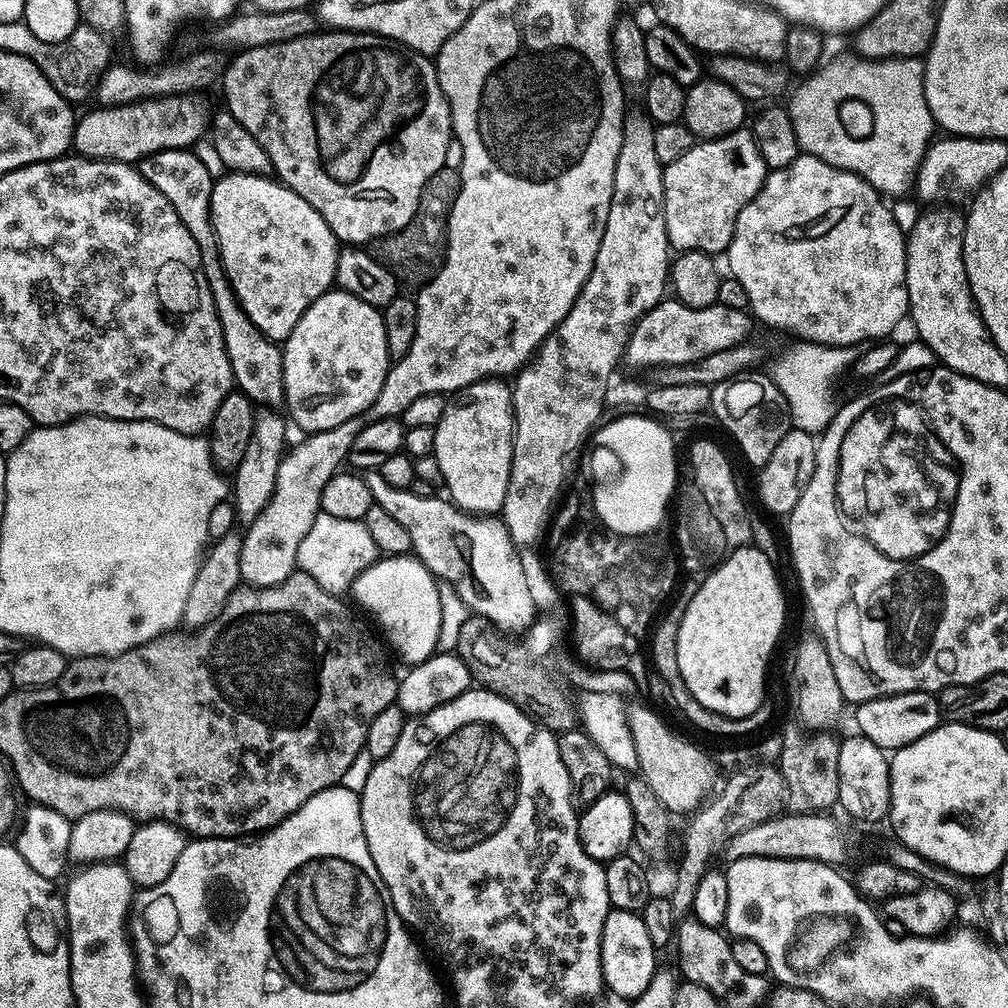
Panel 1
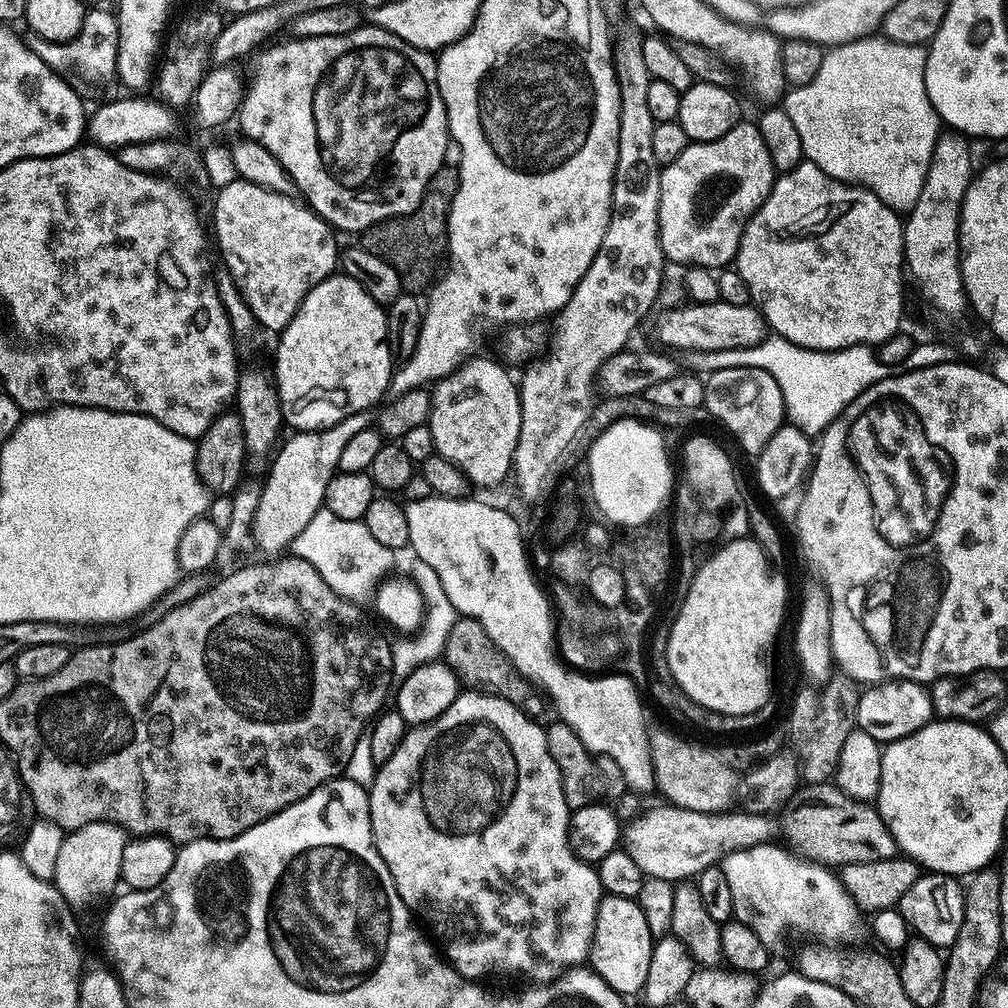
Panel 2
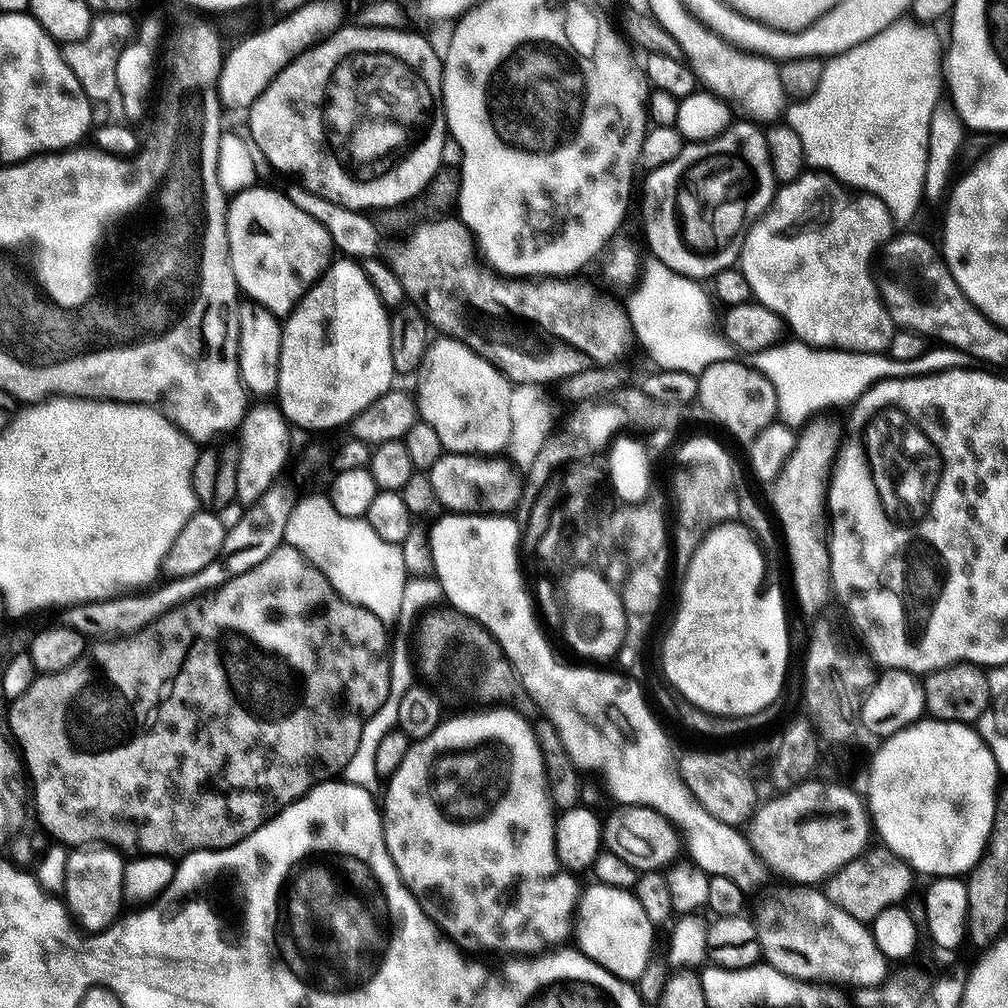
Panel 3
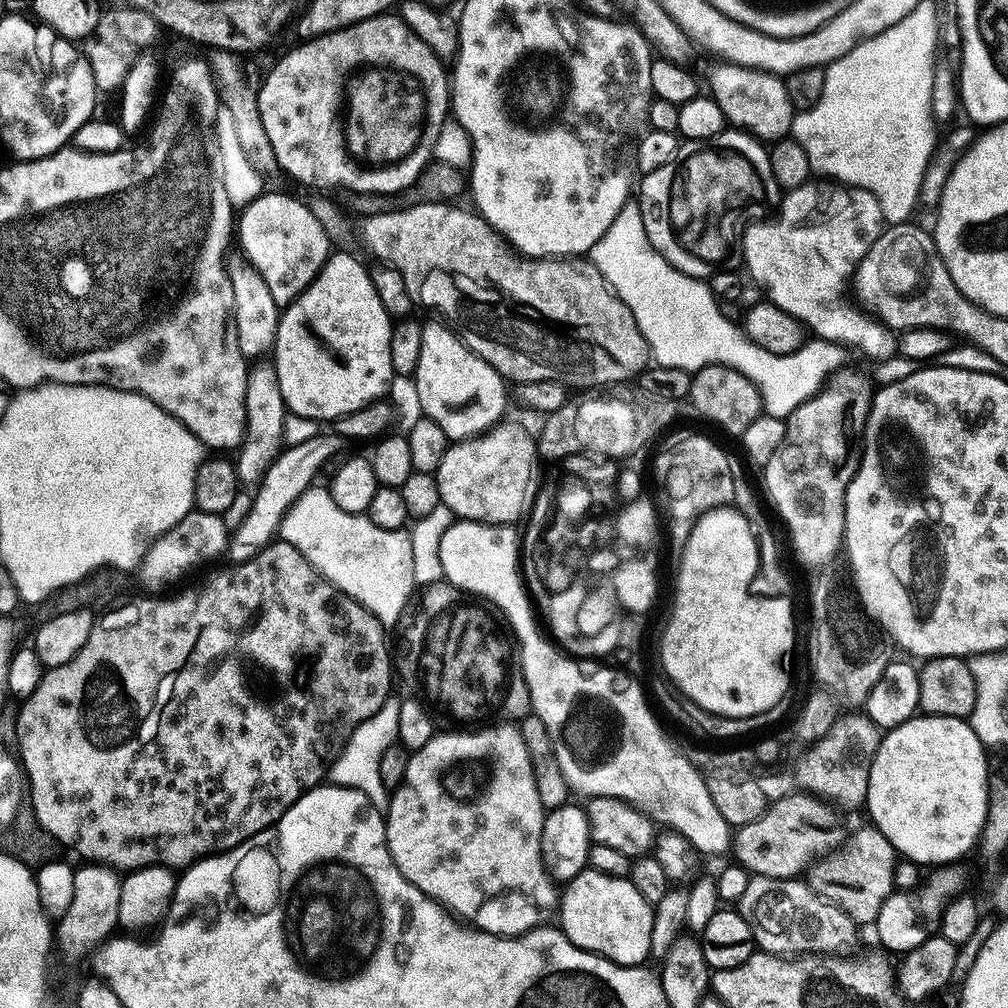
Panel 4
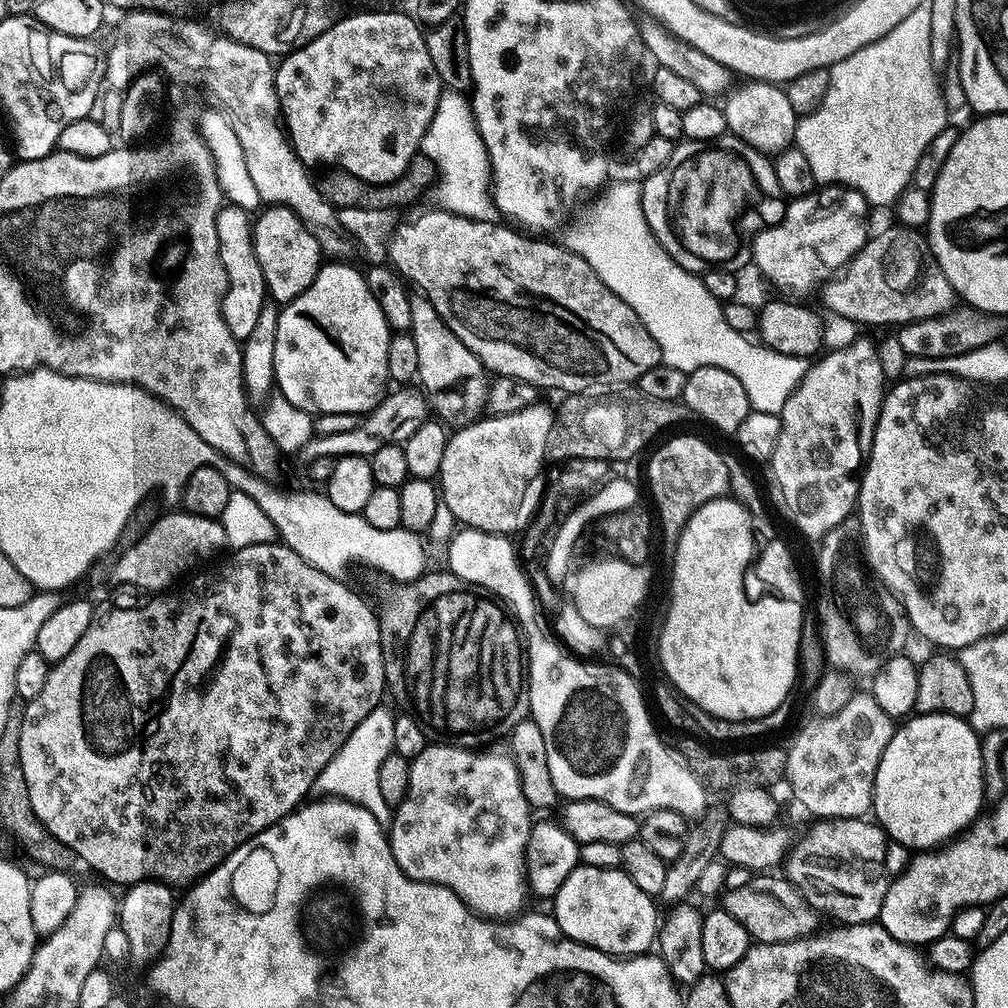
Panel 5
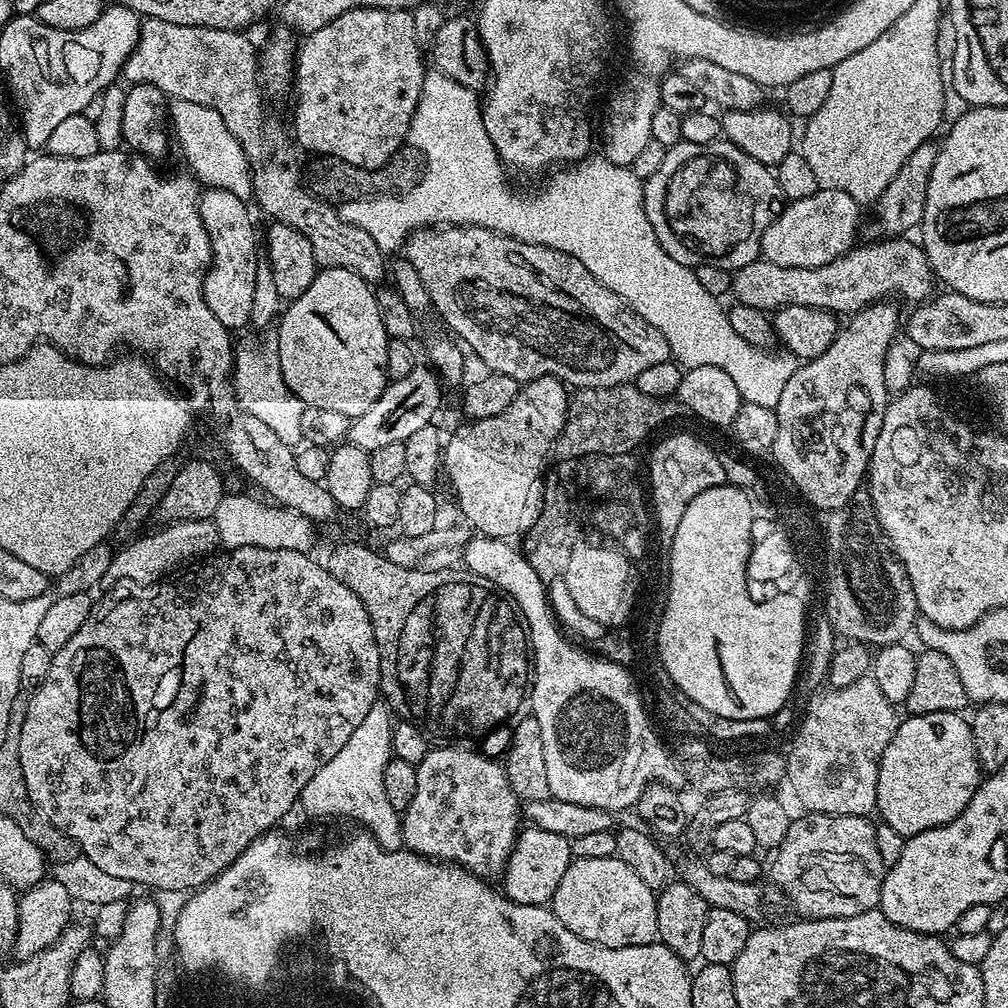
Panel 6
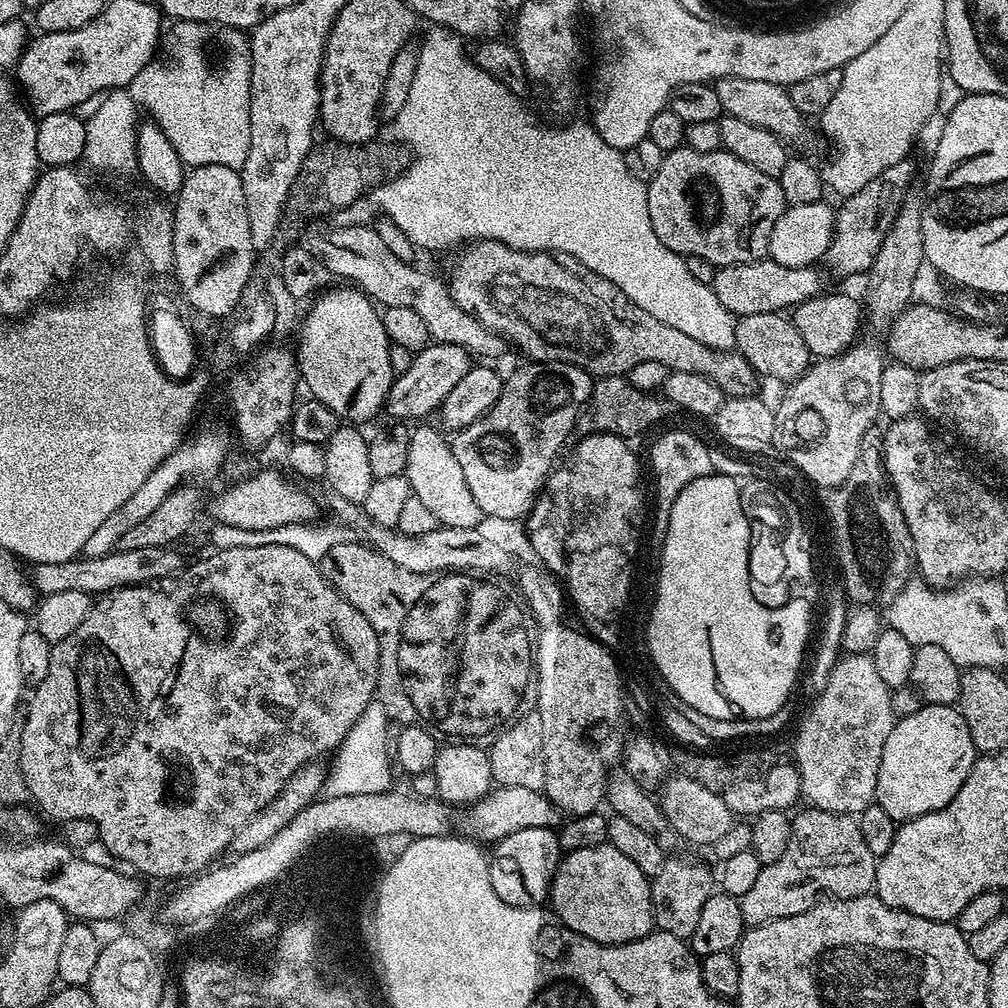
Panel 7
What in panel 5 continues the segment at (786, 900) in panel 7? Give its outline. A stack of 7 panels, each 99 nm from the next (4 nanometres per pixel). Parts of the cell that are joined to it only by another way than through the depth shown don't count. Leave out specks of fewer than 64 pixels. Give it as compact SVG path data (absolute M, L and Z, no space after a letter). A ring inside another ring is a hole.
M868 818L861 819L821 819L814 823L808 836L795 843L786 858L786 879L808 899L808 904L821 914L830 915L841 925L871 924L882 910L882 898L890 877L886 874L886 846L889 837L879 824Z

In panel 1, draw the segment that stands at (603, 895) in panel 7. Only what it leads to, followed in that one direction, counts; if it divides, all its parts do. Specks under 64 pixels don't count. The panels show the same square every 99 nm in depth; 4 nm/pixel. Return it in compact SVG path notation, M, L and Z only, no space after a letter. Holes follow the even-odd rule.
M612 908L606 922L602 926L602 974L604 988L614 995L621 996L624 1002L631 1002L640 996L658 972L656 966L658 949L650 942L650 934L646 930L646 922L639 912L627 912Z

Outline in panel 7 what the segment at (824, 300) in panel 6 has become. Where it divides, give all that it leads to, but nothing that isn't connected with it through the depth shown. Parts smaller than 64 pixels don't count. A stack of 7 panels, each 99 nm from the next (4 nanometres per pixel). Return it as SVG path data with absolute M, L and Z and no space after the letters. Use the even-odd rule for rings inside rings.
M770 258L741 264L725 264L716 268L716 277L713 278L710 287L718 302L722 302L722 306L726 306L726 310L731 312L733 317L783 313L785 310L795 309L796 305L810 298L821 295L820 276L816 271L815 267L782 266Z

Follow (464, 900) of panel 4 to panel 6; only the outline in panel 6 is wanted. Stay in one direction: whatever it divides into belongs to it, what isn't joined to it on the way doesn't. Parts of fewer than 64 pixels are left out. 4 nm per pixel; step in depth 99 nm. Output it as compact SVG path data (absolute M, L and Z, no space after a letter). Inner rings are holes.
M436 746L416 765L418 786L414 786L414 798L410 798L410 806L402 813L404 848L437 862L458 864L481 878L499 877L522 824L522 804L510 790L503 763L495 764L490 757L479 756L468 748L471 747Z

